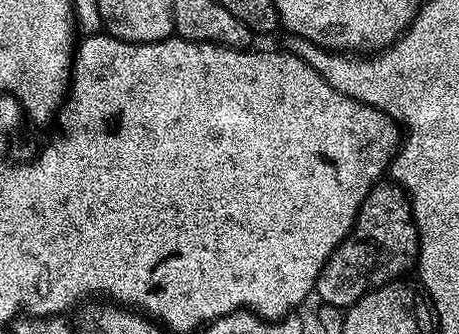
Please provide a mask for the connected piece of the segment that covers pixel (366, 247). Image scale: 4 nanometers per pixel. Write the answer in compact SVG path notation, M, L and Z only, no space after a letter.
M378 184L363 200L351 232L339 245L337 251L325 261L321 275L317 277L316 297L322 303L342 308L354 306L364 294L391 281L400 279L404 270L412 271L417 261L417 224L413 221L413 211L408 197L396 185Z

